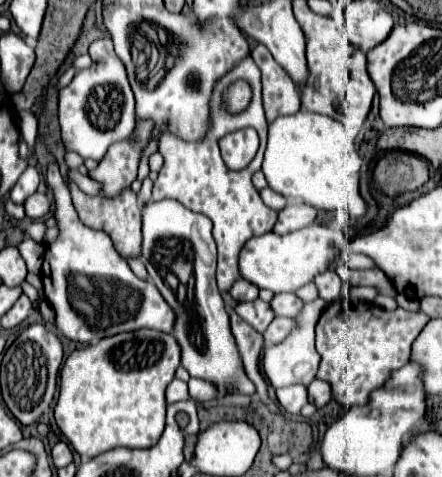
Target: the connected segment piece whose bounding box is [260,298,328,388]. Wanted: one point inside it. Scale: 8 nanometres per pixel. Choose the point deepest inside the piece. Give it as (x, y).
(294, 361)

